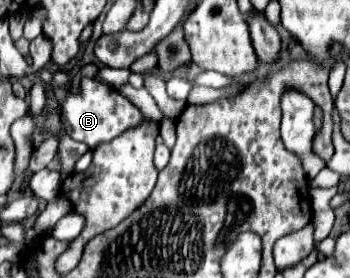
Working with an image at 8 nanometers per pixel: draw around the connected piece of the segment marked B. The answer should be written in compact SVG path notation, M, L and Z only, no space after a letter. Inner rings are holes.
M83 78L79 94L67 94L61 106L61 122L63 130L77 142L87 144L89 148L95 148L101 142L109 142L121 132L125 132L131 126L137 126L143 120L143 114L139 108L135 108L123 94L119 94L115 88L101 84L95 78Z

